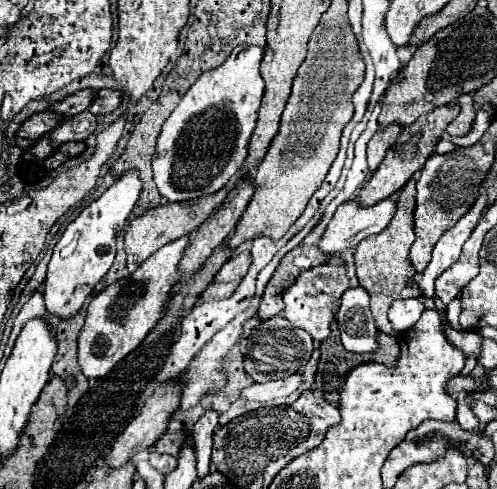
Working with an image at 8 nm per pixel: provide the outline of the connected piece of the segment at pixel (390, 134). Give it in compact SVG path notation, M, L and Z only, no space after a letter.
M393 123L387 127L381 127L369 141L367 145L367 159L369 159L369 169L377 169L377 165L381 163L381 157L385 157L385 151L397 141L401 133L401 125Z

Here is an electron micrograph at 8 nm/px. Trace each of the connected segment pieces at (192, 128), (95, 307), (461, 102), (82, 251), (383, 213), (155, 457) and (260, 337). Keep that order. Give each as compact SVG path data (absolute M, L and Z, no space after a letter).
M239 45L233 49L229 59L205 71L191 89L181 97L177 109L163 123L161 135L157 139L157 149L153 155L153 179L159 193L167 201L189 201L203 195L211 195L225 187L225 183L241 169L243 159L247 157L247 143L257 121L257 109L263 97L263 77L259 73L259 63L263 57L261 47Z
M187 237L167 243L147 261L143 261L131 277L111 283L91 299L85 315L85 325L79 331L79 365L87 379L105 377L153 329L161 317L165 301L169 299L171 287L181 277L177 273L177 263L183 257L185 245Z
M463 93L457 97L455 101L459 105L459 115L447 125L447 133L449 135L467 135L469 129L471 129L471 123L475 119L475 113L473 113L473 99L469 93Z
M129 169L115 179L115 183L93 203L89 203L73 223L67 225L65 233L57 241L53 249L53 257L49 261L47 277L45 277L45 307L51 315L61 319L73 317L93 287L101 281L101 277L109 271L115 259L117 235L123 229L129 213L141 195L141 179L137 169Z
M393 197L371 207L359 207L357 201L347 201L337 207L317 247L325 255L337 255L345 249L357 247L363 237L381 233L381 229L385 229L385 223L389 223L389 217L393 217L393 209Z
M153 451L153 453L149 453L149 463L151 463L157 471L161 471L161 473L169 473L169 471L175 469L177 457L173 457L173 455L163 455L163 453Z
M275 315L263 321L259 327L255 327L247 337L247 353L245 353L243 365L247 375L253 381L265 383L271 379L283 379L297 373L309 361L311 353L313 353L313 341L309 333L289 325L289 321L285 321L283 315Z

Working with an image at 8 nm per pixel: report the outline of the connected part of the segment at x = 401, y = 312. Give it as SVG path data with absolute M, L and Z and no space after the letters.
M397 299L389 307L389 321L393 325L395 333L405 333L405 329L411 329L417 323L417 317L421 317L421 309L425 305L417 299Z

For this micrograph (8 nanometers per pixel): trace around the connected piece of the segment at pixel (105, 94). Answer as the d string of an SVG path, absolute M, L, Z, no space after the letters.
M99 89L95 93L95 99L89 105L89 111L93 115L103 115L103 113L111 113L117 105L121 103L121 91L113 91L113 89Z

